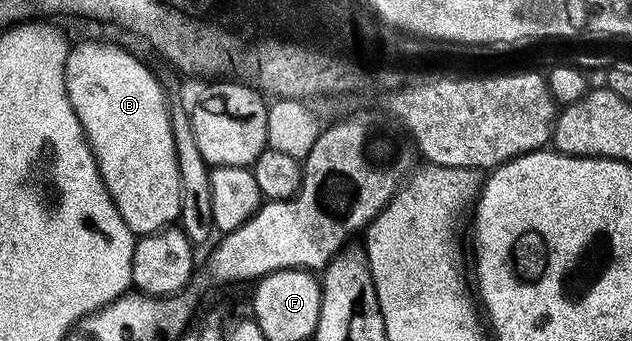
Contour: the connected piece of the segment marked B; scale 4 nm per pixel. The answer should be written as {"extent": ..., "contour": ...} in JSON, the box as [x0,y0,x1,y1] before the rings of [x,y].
{"extent":[64,43,180,237],"contour":[[[80,43],[71,48],[68,52],[68,60],[64,62],[64,84],[66,93],[70,97],[70,105],[78,117],[78,121],[84,130],[84,136],[88,138],[88,144],[92,150],[92,156],[96,159],[96,164],[100,170],[102,181],[118,209],[122,213],[122,221],[132,231],[133,235],[139,237],[149,235],[155,231],[161,231],[163,227],[175,224],[180,218],[179,207],[179,173],[178,173],[178,153],[175,152],[174,133],[171,131],[171,119],[168,116],[169,100],[164,99],[164,91],[160,88],[158,80],[152,76],[152,71],[133,52],[123,45],[115,47],[112,43]]]}

